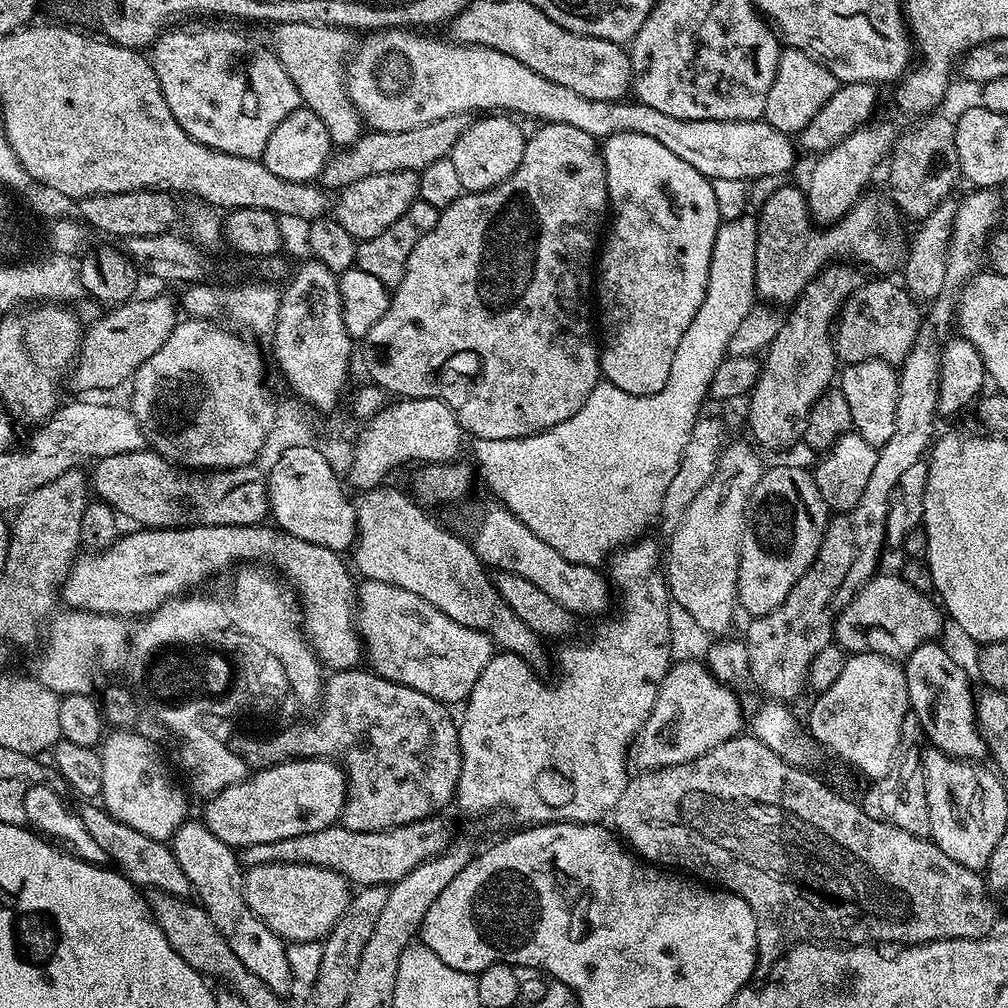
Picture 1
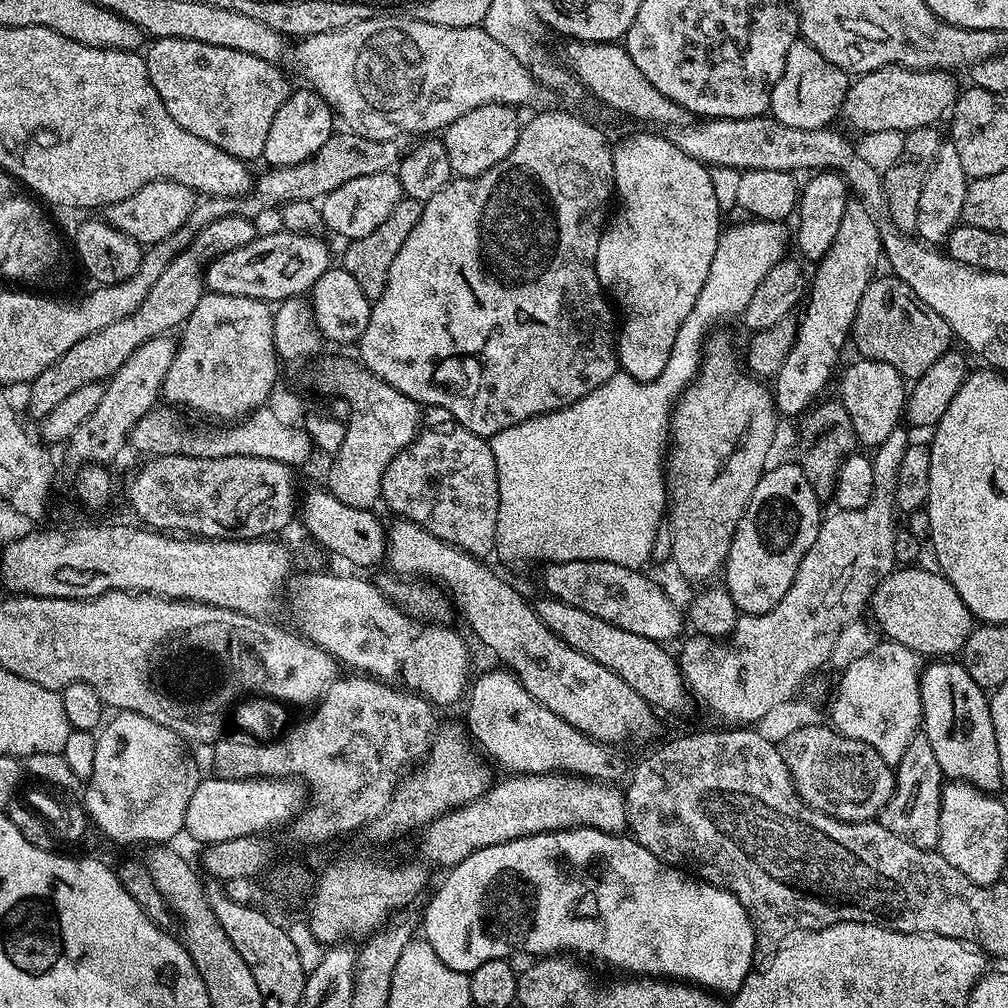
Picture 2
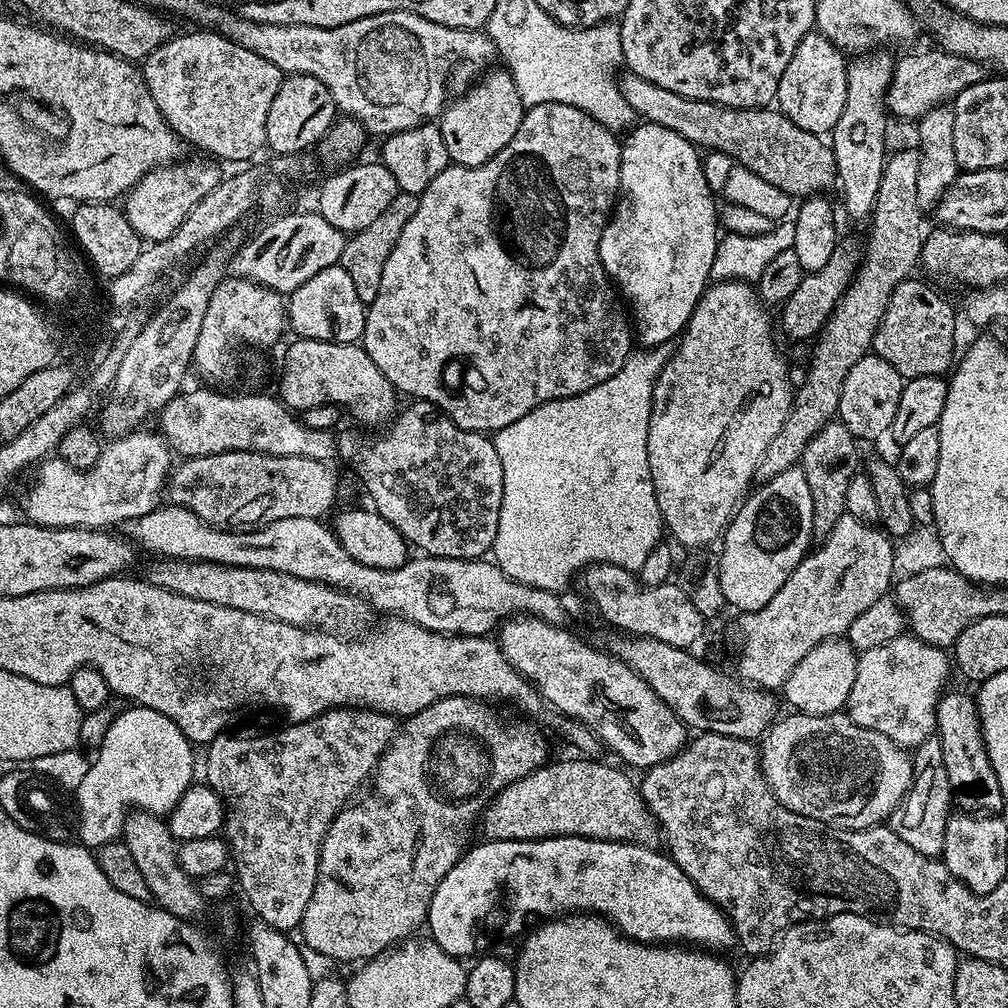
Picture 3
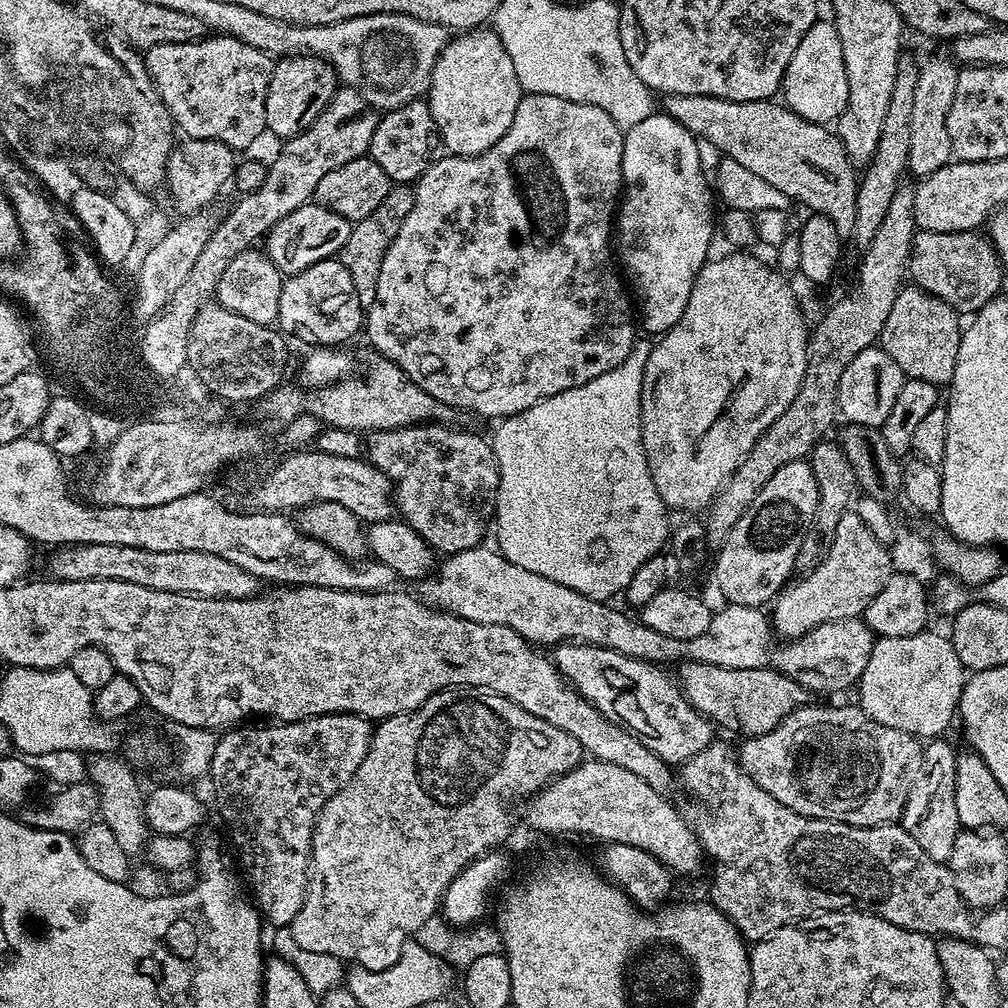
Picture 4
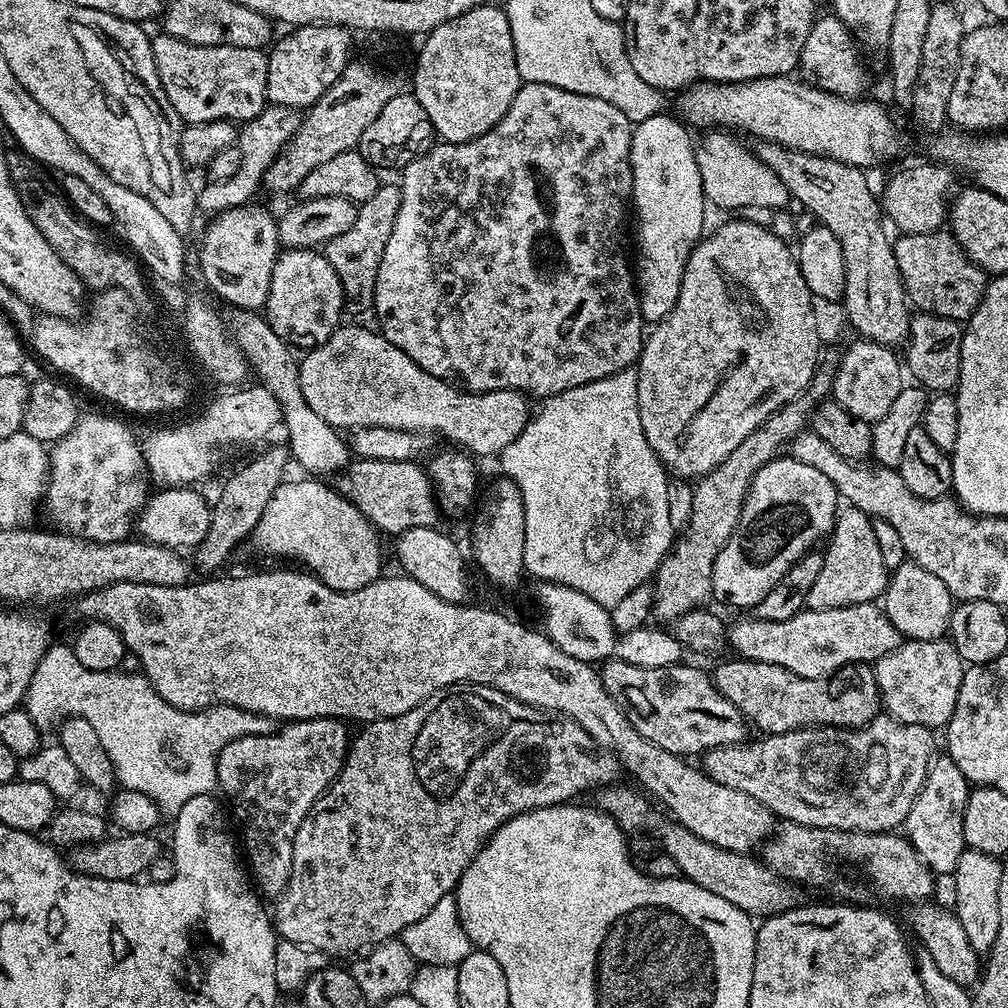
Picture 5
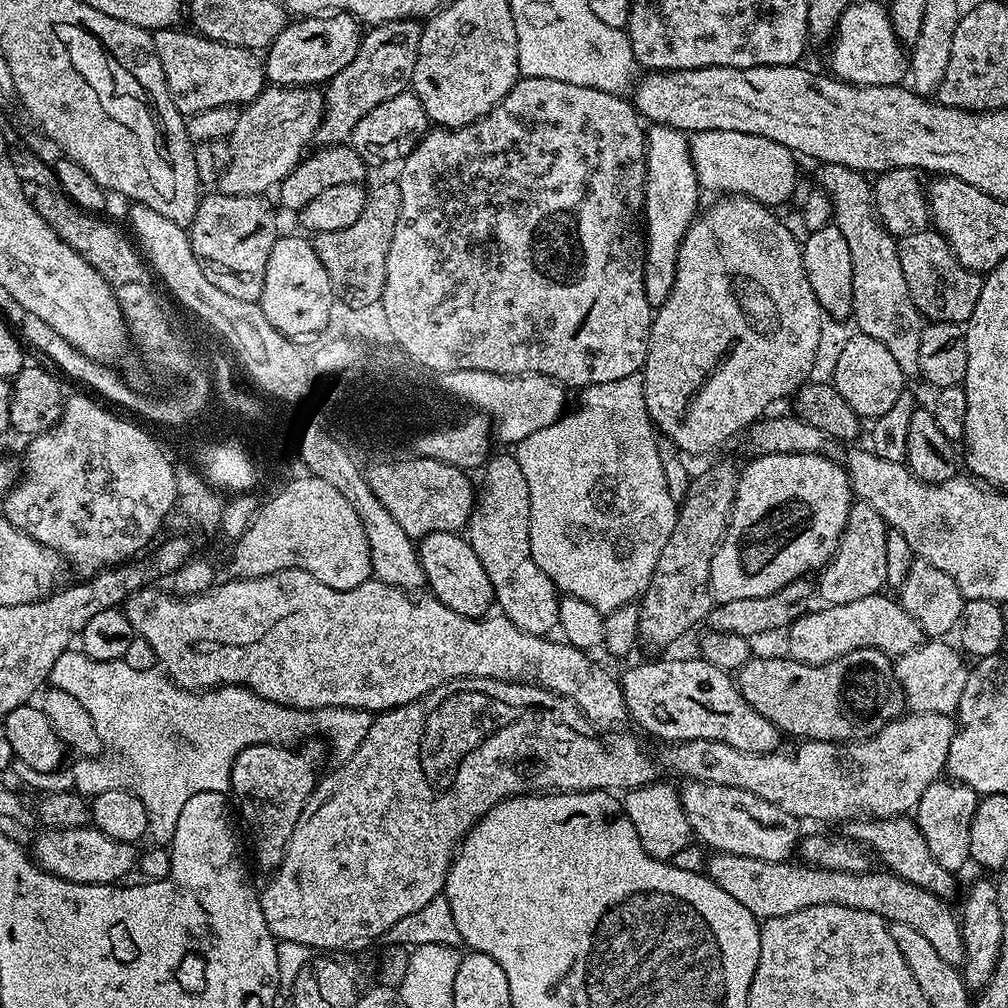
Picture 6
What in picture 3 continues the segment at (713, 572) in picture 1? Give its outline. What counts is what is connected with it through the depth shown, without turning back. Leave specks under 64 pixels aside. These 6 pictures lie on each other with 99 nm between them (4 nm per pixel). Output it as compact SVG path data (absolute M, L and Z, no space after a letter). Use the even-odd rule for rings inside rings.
M739 278L713 283L704 289L704 295L697 302L694 314L688 319L688 325L684 327L675 345L677 346L676 353L669 360L667 357L666 363L661 367L660 374L656 378L656 385L652 391L650 426L646 438L646 450L650 458L650 478L654 482L654 498L658 498L658 510L661 518L664 519L664 527L669 533L672 531L673 538L671 539L677 545L680 543L684 548L704 548L707 544L714 543L715 540L717 543L723 537L724 530L732 520L736 509L740 507L746 493L753 487L754 470L762 454L766 454L766 446L774 442L774 434L782 430L788 413L794 407L794 388L793 385L788 385L788 364L780 357L779 350L772 344L772 320L768 317L767 310L769 311L764 300L751 283Z

